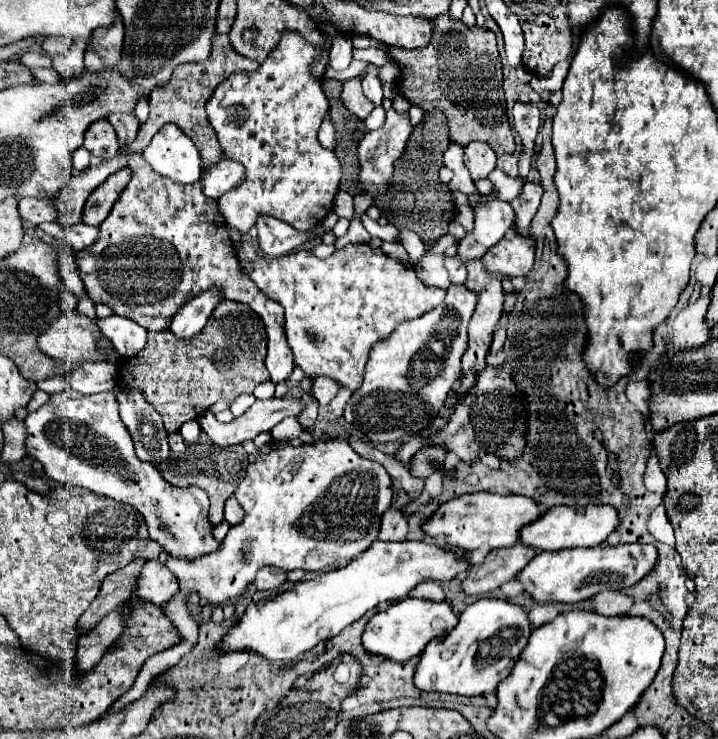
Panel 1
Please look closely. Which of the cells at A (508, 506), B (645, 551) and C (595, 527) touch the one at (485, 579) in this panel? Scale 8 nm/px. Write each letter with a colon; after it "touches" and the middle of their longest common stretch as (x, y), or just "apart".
A: touches (506, 547)
B: touches (525, 565)
C: touches (528, 546)

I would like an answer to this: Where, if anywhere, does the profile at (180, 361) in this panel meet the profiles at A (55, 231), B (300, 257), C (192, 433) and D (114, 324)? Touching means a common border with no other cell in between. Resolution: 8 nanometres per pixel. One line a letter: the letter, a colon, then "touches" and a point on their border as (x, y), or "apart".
A: touches (264, 329)
B: apart
C: touches (187, 421)
D: touches (139, 351)

